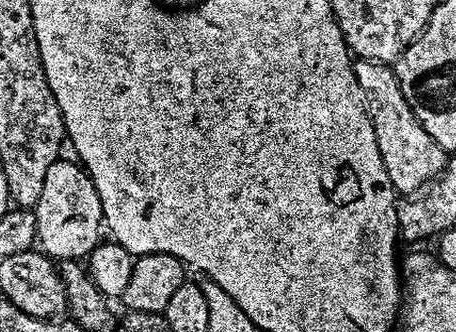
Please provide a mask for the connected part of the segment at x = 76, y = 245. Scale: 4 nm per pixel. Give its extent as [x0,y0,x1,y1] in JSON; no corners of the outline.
[33,158,104,262]

